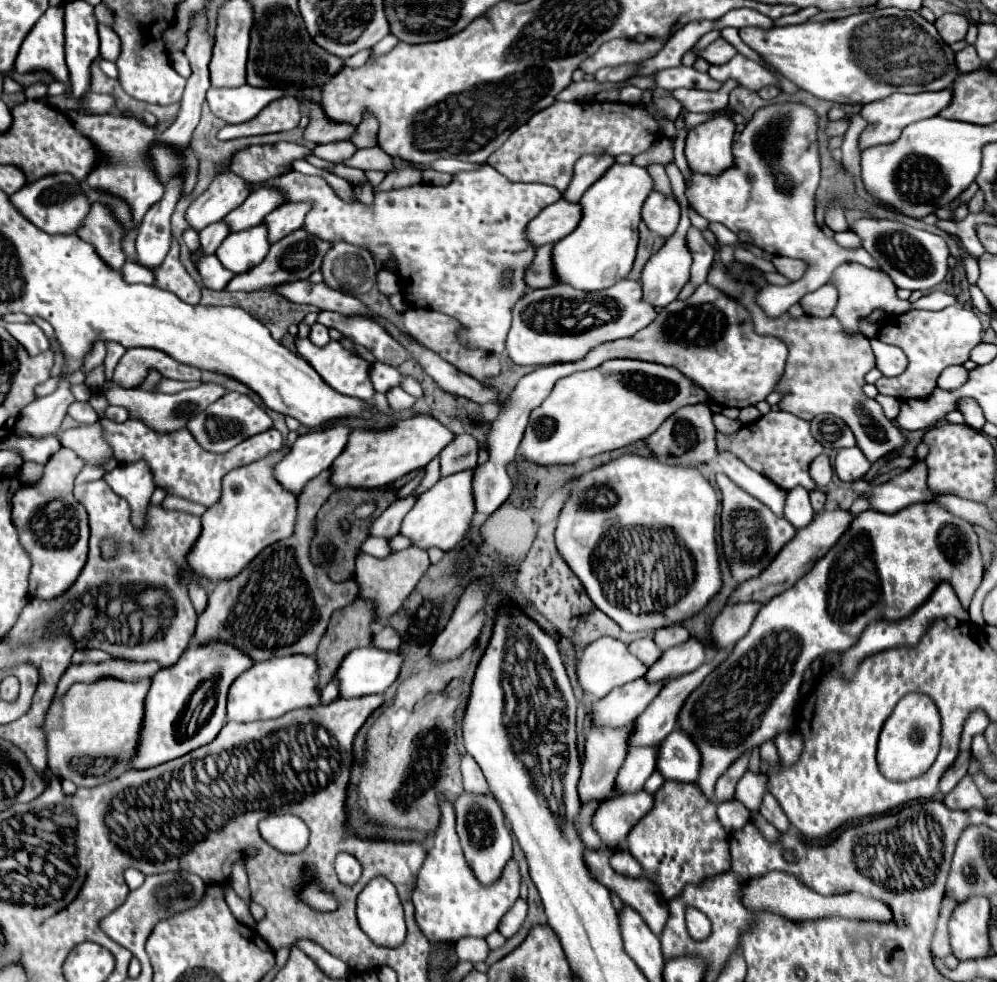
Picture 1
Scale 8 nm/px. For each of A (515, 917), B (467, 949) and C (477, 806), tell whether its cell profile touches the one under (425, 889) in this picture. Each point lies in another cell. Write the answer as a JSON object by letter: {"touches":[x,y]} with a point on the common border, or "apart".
{"A":{"touches":[505,913]},"B":{"touches":[470,936]},"C":{"touches":[467,859]}}

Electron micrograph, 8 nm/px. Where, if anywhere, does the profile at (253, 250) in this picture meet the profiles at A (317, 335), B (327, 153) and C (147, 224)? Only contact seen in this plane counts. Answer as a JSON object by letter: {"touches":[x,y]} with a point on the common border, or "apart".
{"A":"apart","B":"apart","C":"apart"}

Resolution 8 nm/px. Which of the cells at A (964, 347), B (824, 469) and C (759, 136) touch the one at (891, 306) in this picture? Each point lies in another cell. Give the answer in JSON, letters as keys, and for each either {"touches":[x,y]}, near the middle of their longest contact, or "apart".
{"A":{"touches":[899,313]},"B":"apart","C":{"touches":[855,262]}}

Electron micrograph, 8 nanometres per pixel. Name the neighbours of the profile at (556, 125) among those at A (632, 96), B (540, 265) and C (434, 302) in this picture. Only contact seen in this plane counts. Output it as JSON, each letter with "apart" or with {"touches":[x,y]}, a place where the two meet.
{"A":{"touches":[627,103]},"B":"apart","C":{"touches":[522,181]}}

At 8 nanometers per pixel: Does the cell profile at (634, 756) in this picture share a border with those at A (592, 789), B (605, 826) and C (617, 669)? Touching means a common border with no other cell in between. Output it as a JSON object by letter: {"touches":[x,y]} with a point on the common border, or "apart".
{"A":{"touches":[618,769]},"B":{"touches":[630,793]},"C":"apart"}

